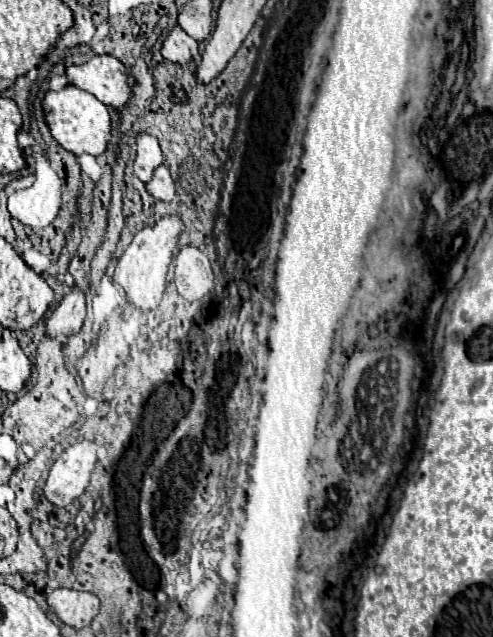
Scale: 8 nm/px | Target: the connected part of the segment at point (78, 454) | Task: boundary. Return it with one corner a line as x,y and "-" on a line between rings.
80,441
70,445
52,465
44,485
44,499
54,507
66,507
78,499
88,481
90,471
96,463
98,445
92,441

